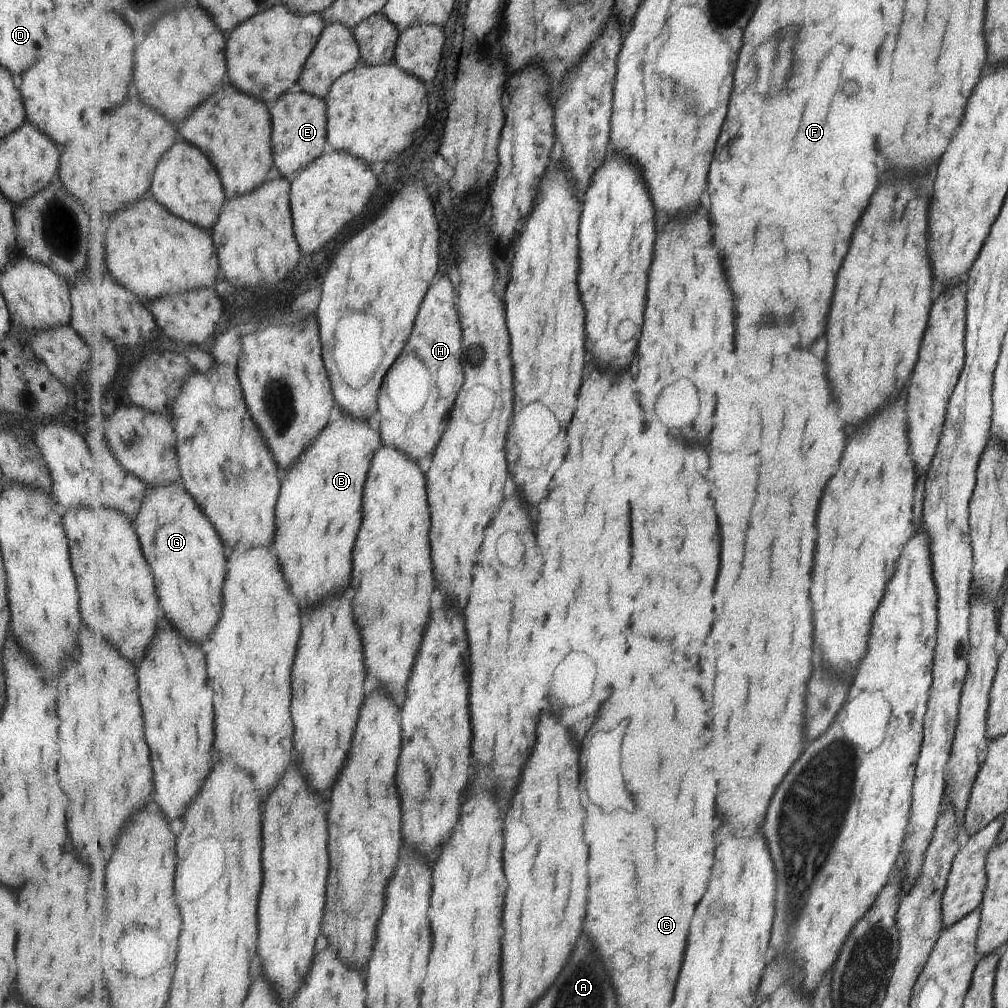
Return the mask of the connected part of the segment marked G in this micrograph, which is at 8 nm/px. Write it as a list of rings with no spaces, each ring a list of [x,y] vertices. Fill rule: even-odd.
[[[176,483],[166,487],[148,486],[142,504],[143,508],[137,520],[137,534],[143,542],[143,552],[147,554],[147,560],[155,570],[155,582],[159,586],[159,598],[163,602],[167,618],[185,638],[191,638],[191,642],[201,644],[211,638],[221,618],[221,608],[223,608],[221,588],[227,574],[225,548],[219,540],[217,530],[209,522],[204,510],[201,510],[200,504],[182,484]]]

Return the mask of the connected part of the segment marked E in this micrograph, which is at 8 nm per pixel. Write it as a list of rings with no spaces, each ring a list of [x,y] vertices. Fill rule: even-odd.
[[[298,87],[284,94],[271,105],[274,162],[285,178],[293,178],[299,170],[315,162],[329,149],[328,104],[322,98],[309,94]]]

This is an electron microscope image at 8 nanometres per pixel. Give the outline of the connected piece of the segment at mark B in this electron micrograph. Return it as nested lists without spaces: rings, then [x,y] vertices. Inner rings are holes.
[[[349,414],[343,416],[339,422],[327,425],[315,440],[315,444],[303,454],[303,458],[291,470],[282,474],[283,494],[277,506],[279,534],[275,536],[275,548],[279,558],[283,558],[283,570],[287,570],[291,590],[299,594],[299,606],[313,608],[319,602],[325,602],[331,596],[341,594],[345,588],[349,588],[353,572],[353,548],[359,528],[363,524],[363,488],[371,460],[384,446],[382,436],[367,422]]]

